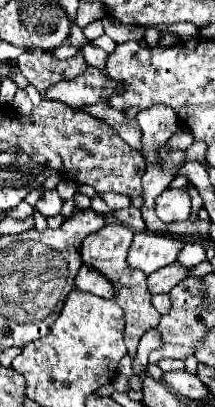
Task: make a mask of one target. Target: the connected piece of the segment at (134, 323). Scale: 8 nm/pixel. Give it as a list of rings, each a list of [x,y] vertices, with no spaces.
[[[110,223],[110,225],[104,225],[100,231],[88,235],[82,241],[80,253],[82,253],[82,261],[86,265],[90,265],[96,271],[100,271],[114,285],[114,293],[116,293],[116,299],[114,301],[124,309],[124,317],[126,317],[126,331],[124,331],[126,347],[128,347],[128,353],[134,357],[140,337],[146,331],[150,331],[150,329],[154,329],[158,325],[160,313],[150,303],[150,291],[146,287],[146,275],[142,271],[136,271],[136,269],[128,267],[128,263],[126,263],[128,247],[132,243],[132,237],[134,237],[134,233],[128,227]]]

